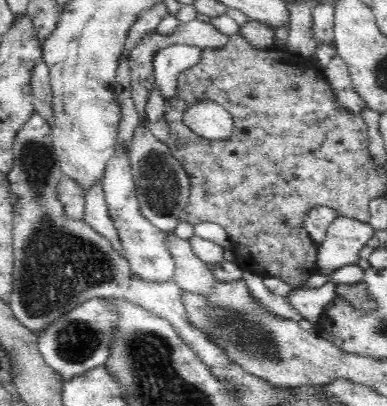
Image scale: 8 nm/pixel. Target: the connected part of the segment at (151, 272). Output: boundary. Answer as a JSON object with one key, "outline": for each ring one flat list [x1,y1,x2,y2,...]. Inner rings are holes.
{"outline":[[118,140,115,144,115,152,108,160,102,178,102,186,109,214,126,250,130,271,147,284,174,281,175,263,173,255,165,250,165,231,152,225,139,210,136,184,130,163,130,142,125,143,125,141]]}

